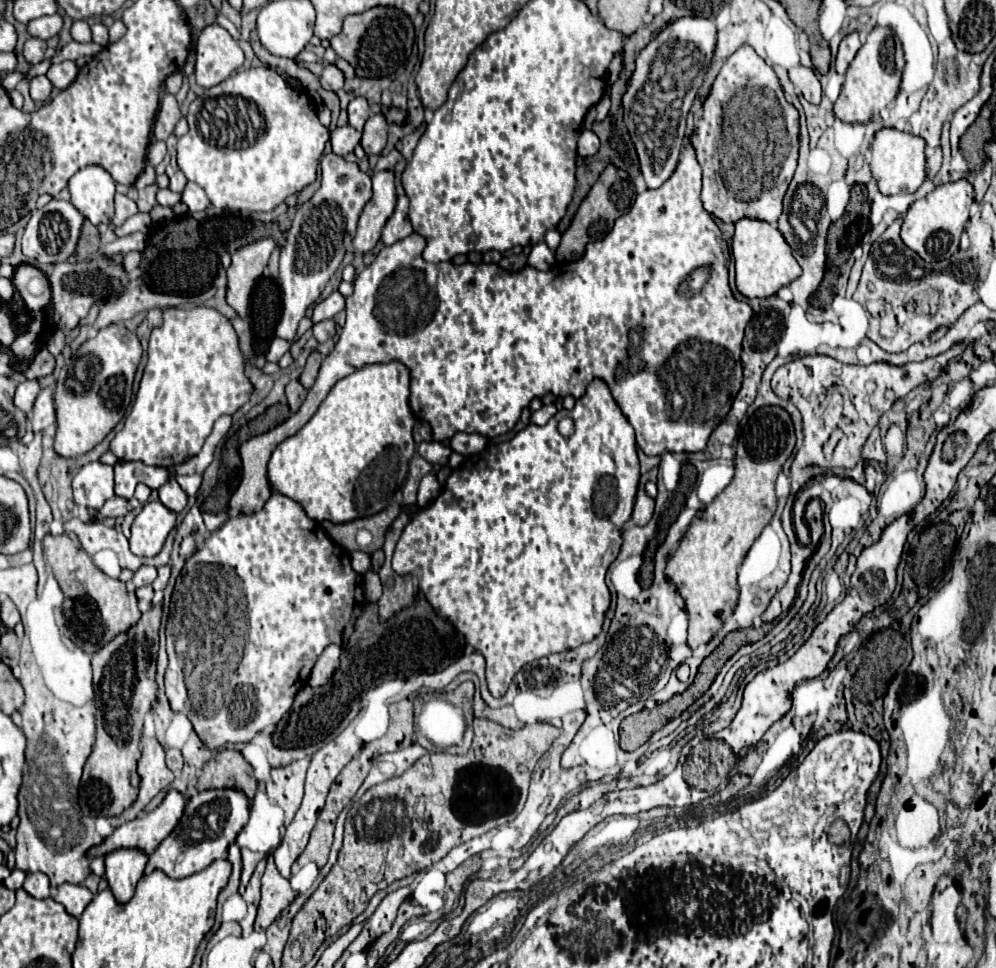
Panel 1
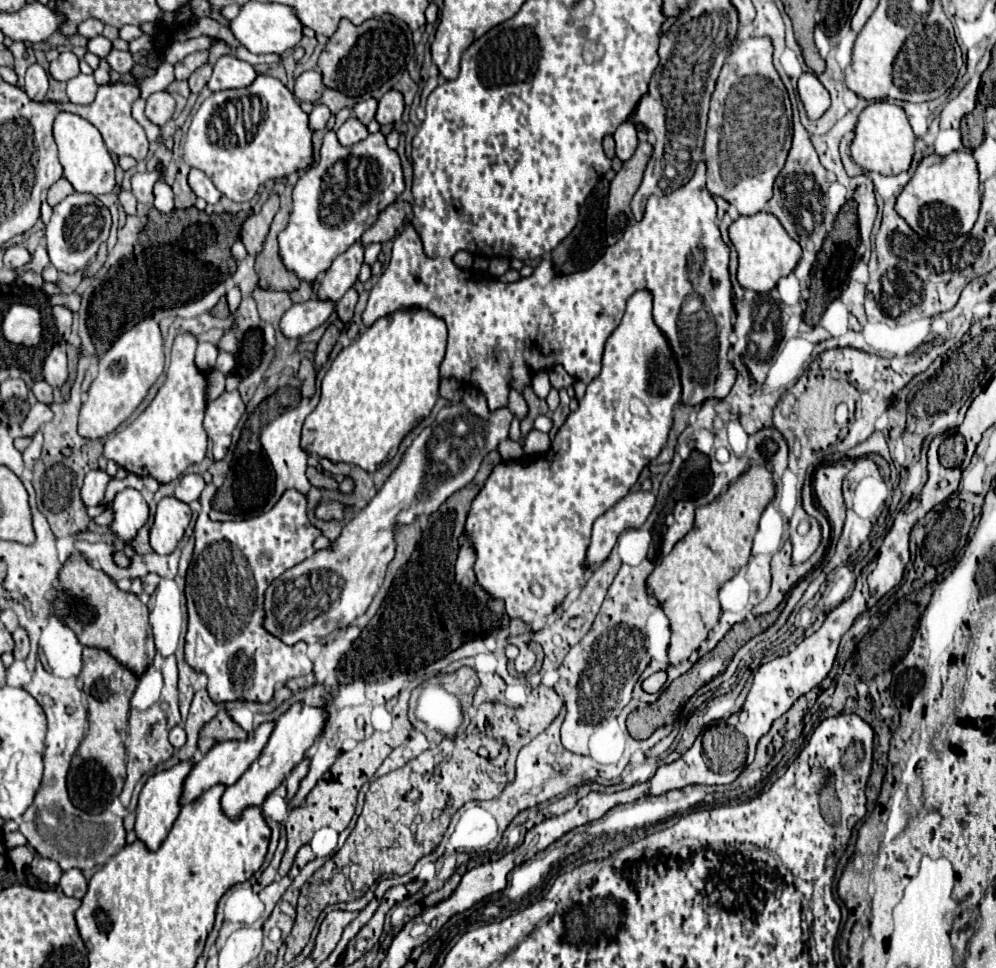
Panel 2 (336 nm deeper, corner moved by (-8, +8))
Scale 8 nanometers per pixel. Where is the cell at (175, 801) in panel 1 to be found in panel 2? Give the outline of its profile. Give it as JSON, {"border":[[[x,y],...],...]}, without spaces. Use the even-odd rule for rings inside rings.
{"border":[[[262,722],[260,726],[256,726],[256,730],[246,738],[246,740],[224,740],[218,742],[190,772],[190,776],[184,782],[184,796],[182,796],[182,804],[188,804],[192,800],[196,800],[196,796],[200,796],[202,792],[206,792],[208,788],[212,788],[214,784],[226,784],[232,786],[246,770],[248,766],[260,756],[262,748],[266,746],[270,734],[274,730],[274,722]]]}

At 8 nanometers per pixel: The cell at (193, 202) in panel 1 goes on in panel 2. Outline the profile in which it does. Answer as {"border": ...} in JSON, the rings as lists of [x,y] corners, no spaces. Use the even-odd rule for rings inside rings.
{"border":[[[196,168],[190,170],[188,182],[190,182],[190,188],[194,190],[194,194],[200,196],[200,198],[204,198],[208,204],[216,204],[220,200],[220,196],[222,196],[218,192],[218,188],[212,184],[212,180],[204,172],[200,172]]]}

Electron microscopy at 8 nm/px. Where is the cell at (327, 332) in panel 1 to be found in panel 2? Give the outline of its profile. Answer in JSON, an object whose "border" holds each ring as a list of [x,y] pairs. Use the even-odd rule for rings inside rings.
{"border":[[[350,288],[338,302],[336,302],[336,312],[340,316],[340,320],[344,324],[348,324],[352,320],[352,314],[354,314],[354,306],[358,302],[358,292],[354,288]]]}

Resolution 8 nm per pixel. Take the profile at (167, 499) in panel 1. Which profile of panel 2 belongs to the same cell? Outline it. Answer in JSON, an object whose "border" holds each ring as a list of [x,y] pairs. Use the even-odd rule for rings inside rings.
{"border":[[[186,474],[186,476],[178,482],[178,486],[174,488],[174,496],[176,496],[178,500],[190,504],[190,502],[194,502],[194,500],[200,498],[202,490],[204,490],[204,478],[202,478],[200,474]]]}

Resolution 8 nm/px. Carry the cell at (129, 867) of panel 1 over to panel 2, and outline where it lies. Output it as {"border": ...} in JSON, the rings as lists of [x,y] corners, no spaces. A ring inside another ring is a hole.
{"border":[[[192,760],[186,762],[178,762],[176,766],[168,768],[168,770],[160,770],[156,774],[152,774],[148,778],[148,782],[144,784],[142,792],[140,792],[140,800],[138,800],[138,808],[136,808],[136,834],[138,840],[144,840],[144,844],[148,844],[148,848],[158,848],[164,838],[168,836],[174,820],[178,818],[182,804],[182,790],[184,790],[184,780],[190,774],[190,770],[194,768]]]}

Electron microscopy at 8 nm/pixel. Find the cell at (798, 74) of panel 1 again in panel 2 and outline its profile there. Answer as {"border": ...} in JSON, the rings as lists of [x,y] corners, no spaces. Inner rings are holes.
{"border":[[[812,72],[800,76],[800,80],[798,80],[798,96],[800,96],[800,100],[804,104],[804,110],[806,110],[806,116],[810,120],[820,118],[830,106],[828,90],[820,84],[816,74],[812,74]]]}

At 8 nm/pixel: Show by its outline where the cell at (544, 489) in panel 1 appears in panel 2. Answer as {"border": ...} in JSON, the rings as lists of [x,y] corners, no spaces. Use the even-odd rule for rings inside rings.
{"border":[[[638,290],[628,300],[620,326],[606,340],[602,372],[588,384],[578,410],[572,412],[558,430],[550,450],[530,460],[498,464],[480,490],[480,496],[472,502],[464,530],[478,554],[474,572],[482,588],[506,602],[510,618],[520,618],[532,630],[540,630],[572,588],[584,586],[586,570],[582,562],[594,520],[612,508],[616,500],[624,498],[650,458],[662,452],[672,428],[672,412],[680,396],[680,372],[666,334],[652,318],[652,294],[648,290]],[[534,584],[542,588],[542,596],[534,594]]]}

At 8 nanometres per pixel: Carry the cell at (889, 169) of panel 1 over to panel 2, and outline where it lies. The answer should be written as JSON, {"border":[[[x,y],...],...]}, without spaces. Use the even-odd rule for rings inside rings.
{"border":[[[874,102],[874,104],[866,106],[858,116],[854,132],[856,132],[856,136],[850,144],[850,150],[852,150],[852,160],[860,168],[864,168],[868,172],[878,172],[884,176],[898,174],[898,172],[904,172],[910,168],[916,136],[900,106],[890,104],[890,102]]]}

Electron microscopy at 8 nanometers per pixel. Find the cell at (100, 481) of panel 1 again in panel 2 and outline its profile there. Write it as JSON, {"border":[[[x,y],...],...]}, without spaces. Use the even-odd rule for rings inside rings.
{"border":[[[104,470],[88,472],[82,484],[82,490],[80,490],[82,502],[86,506],[98,506],[98,502],[104,498],[104,490],[108,482],[110,482],[110,476]]]}

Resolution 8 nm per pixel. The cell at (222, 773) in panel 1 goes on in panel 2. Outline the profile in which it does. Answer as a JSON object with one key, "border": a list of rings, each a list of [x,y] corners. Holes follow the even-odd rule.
{"border":[[[220,708],[220,712],[208,724],[202,726],[198,748],[202,754],[206,754],[220,740],[246,740],[246,738],[248,734],[228,716],[224,708]]]}

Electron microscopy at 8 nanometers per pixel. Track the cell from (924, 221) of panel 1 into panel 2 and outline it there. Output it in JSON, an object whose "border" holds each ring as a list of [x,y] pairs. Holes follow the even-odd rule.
{"border":[[[956,150],[946,156],[930,154],[922,158],[914,170],[914,176],[896,198],[896,212],[908,220],[908,226],[916,228],[922,238],[934,238],[940,242],[968,234],[978,218],[978,208],[978,168],[972,152],[968,150]]]}

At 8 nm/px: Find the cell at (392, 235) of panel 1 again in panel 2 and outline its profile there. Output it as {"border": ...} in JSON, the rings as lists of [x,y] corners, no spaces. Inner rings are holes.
{"border":[[[396,200],[394,204],[390,204],[388,208],[384,208],[378,216],[378,220],[372,224],[372,228],[368,228],[362,238],[360,244],[368,246],[372,242],[386,242],[392,240],[398,232],[398,228],[404,224],[404,218],[410,214],[410,204],[404,200]]]}

